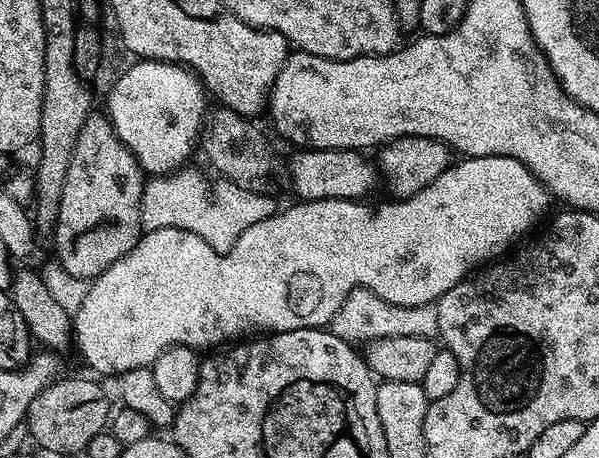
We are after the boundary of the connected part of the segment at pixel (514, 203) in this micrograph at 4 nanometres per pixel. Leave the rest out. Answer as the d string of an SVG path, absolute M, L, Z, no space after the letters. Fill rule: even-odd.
M467 156L459 159L459 161L459 164L458 161L451 163L450 167L444 170L444 174L440 174L440 178L428 182L428 186L424 186L424 190L420 190L411 196L391 199L389 201L391 204L366 204L370 202L363 202L362 200L304 200L294 202L291 208L283 207L273 216L256 222L256 226L248 226L248 230L244 230L244 234L240 234L236 246L232 246L230 252L212 250L212 246L208 246L208 242L204 242L204 238L200 238L188 230L165 228L151 232L143 231L142 237L136 242L136 246L132 250L128 250L128 254L124 254L124 258L120 258L112 266L108 266L108 270L104 270L94 277L92 283L87 287L91 288L87 290L86 297L79 302L78 313L75 311L72 316L73 343L76 348L78 344L78 352L82 355L83 362L90 364L92 371L99 372L99 374L94 374L99 377L111 376L114 378L128 370L151 367L156 362L156 358L160 358L160 354L169 348L214 350L227 342L234 342L245 337L247 335L245 332L249 328L259 328L257 331L262 334L273 334L296 330L297 328L320 328L329 325L340 310L340 306L344 306L348 294L352 294L354 288L372 290L372 294L376 294L380 298L384 298L384 302L392 302L396 306L434 304L444 293L452 290L452 286L456 286L461 280L467 279L479 266L501 257L507 251L505 248L517 236L524 235L545 214L546 207L552 204L552 197L546 191L546 187L530 173L528 166L524 166L516 158Z

